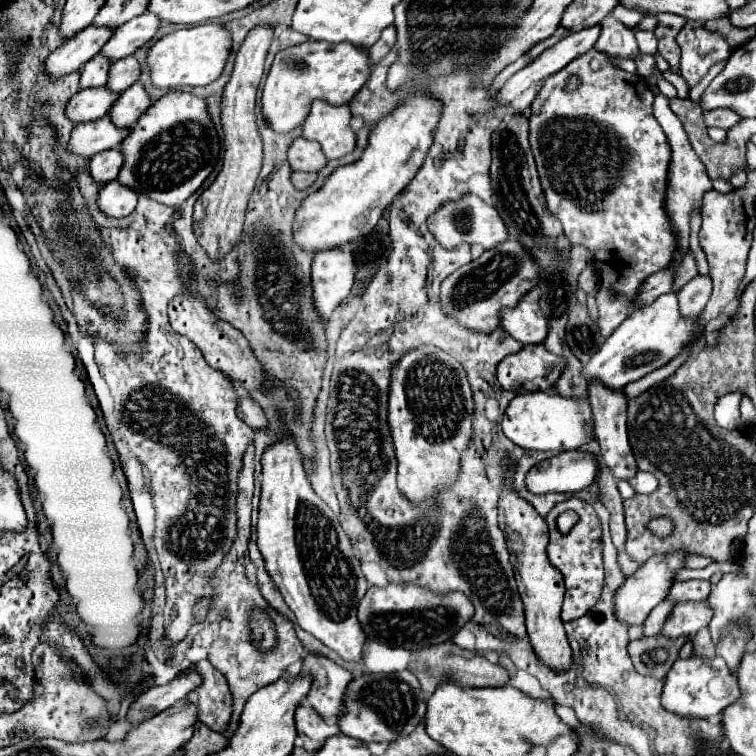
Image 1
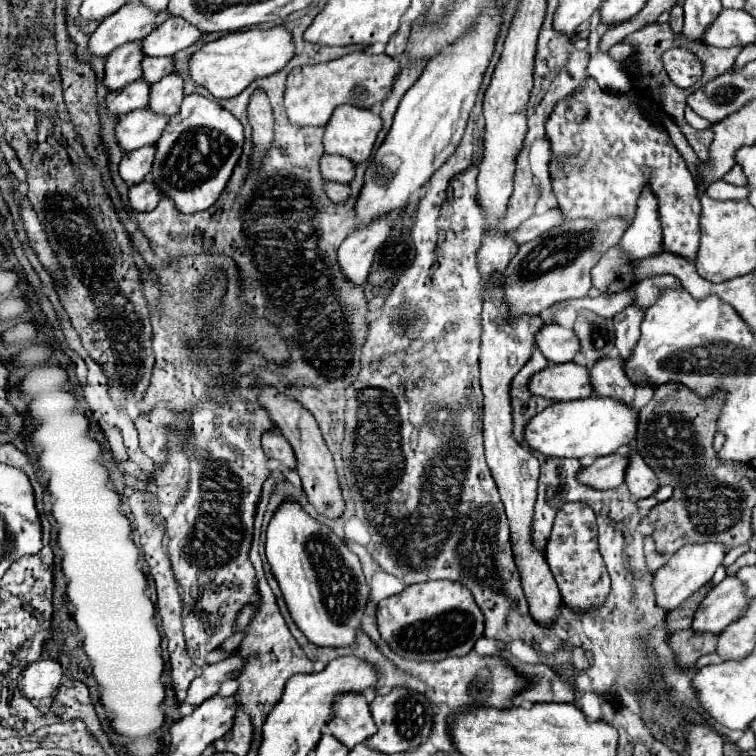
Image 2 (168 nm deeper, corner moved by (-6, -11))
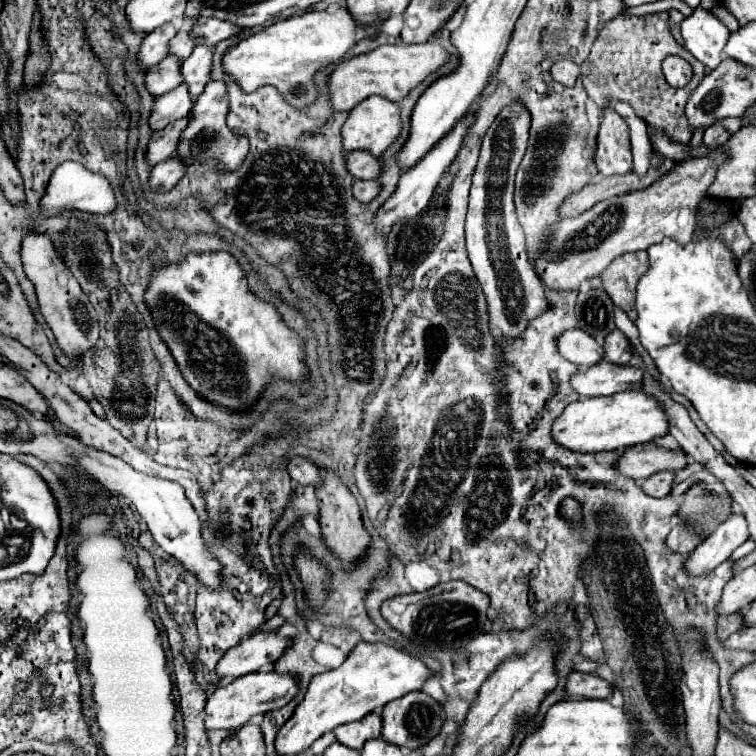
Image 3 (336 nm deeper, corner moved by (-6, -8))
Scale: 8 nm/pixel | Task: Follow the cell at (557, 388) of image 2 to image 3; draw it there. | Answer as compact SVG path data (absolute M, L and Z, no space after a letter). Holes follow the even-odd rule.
M601 360L587 370L579 370L571 376L569 384L581 398L593 396L611 396L623 390L637 390L641 388L643 372L631 366L615 366L611 362Z

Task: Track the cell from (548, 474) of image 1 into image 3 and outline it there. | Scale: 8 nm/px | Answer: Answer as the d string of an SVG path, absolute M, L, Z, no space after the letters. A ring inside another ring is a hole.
M655 442L637 444L619 454L615 470L633 480L645 480L647 476L663 470L677 470L687 464L687 454L679 450L667 450Z

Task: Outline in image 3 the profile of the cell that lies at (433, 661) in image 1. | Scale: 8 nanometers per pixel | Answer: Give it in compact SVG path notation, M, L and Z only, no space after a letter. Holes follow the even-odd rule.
M571 672L567 676L565 692L569 698L609 698L611 686L597 674L585 674L585 672Z

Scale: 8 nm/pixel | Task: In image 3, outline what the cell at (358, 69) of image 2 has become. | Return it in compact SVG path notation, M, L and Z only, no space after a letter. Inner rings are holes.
M411 44L411 46L379 46L367 54L359 54L355 58L349 58L335 66L331 76L327 76L327 88L329 88L329 100L331 106L337 112L351 110L361 100L377 94L385 96L385 100L399 102L411 88L415 88L427 74L435 72L441 64L447 62L447 52L435 44Z

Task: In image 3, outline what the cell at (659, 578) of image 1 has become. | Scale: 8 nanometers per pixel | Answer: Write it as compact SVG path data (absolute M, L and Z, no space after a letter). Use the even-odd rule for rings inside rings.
M733 512L707 540L703 540L685 560L687 574L703 576L713 572L721 562L725 562L735 548L739 548L749 538L747 522L741 512Z

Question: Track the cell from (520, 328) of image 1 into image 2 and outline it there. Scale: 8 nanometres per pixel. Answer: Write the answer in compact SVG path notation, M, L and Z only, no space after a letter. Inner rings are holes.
M545 325L535 339L537 339L539 351L551 363L569 363L577 357L581 349L573 329L565 329L561 325Z

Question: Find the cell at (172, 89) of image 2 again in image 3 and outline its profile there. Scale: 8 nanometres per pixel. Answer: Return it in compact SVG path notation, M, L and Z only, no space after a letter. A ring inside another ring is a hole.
M195 46L191 56L181 66L183 84L187 84L191 98L197 98L203 92L205 84L209 82L211 52L213 52L213 48L209 48L209 46Z

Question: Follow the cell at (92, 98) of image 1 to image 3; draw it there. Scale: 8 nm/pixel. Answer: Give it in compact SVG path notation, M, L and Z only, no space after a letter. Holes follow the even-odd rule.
M167 56L145 74L145 88L153 98L171 92L173 88L179 86L179 82L181 82L181 66L175 56Z

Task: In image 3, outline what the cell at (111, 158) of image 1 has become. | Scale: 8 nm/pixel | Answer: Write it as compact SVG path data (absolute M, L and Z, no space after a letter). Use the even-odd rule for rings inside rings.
M181 118L177 122L171 122L167 128L151 134L149 144L147 144L147 154L145 154L145 160L149 166L155 166L155 164L167 160L169 156L173 156L175 144L177 144L179 134L185 128L185 124L187 124L187 118Z

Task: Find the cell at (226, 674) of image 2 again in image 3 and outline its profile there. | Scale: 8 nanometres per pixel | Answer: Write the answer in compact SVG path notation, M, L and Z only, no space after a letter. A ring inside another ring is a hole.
M259 632L233 646L223 654L217 664L219 682L229 682L239 676L259 672L261 668L271 668L275 660L289 646L289 638L277 632Z

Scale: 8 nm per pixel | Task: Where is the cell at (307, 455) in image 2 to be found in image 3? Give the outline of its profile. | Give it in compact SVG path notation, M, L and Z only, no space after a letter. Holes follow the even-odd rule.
M319 466L319 474L323 476L323 484L319 484L319 488L315 488L315 496L317 496L317 504L319 504L321 534L323 534L325 542L331 546L331 550L343 560L343 564L349 566L365 552L371 536L363 528L357 500L353 498L349 488L341 482L341 478L335 476L335 472L331 468L325 468L325 466Z

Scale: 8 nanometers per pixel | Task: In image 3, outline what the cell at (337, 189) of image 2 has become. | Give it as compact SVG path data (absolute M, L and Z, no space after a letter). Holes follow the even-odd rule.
M355 180L355 184L351 186L351 194L359 202L367 204L379 194L379 182L377 180Z

